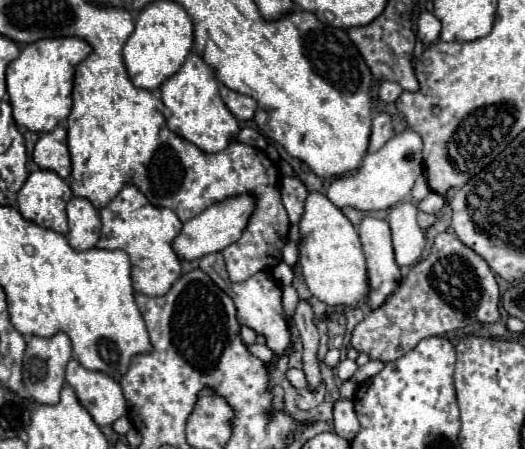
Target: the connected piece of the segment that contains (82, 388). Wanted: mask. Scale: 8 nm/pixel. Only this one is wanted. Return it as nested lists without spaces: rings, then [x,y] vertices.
[[[72,358],[66,368],[66,384],[76,392],[78,402],[90,412],[100,428],[128,414],[120,384],[104,372],[86,370]]]

